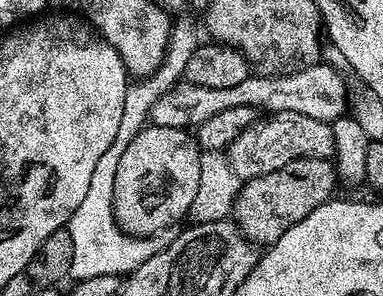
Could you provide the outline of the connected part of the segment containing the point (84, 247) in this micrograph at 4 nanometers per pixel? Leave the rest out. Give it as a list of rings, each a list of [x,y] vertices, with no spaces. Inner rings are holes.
[[[188,18],[182,19],[181,22],[177,21],[172,27],[172,36],[168,39],[168,51],[164,53],[160,67],[149,78],[133,81],[129,85],[126,101],[122,107],[122,121],[119,124],[118,132],[114,135],[114,144],[110,144],[106,148],[106,152],[102,152],[98,164],[94,164],[94,172],[90,176],[90,185],[86,196],[83,198],[82,204],[78,204],[78,208],[68,217],[66,228],[70,232],[70,240],[74,240],[74,260],[70,264],[70,275],[73,279],[79,280],[90,276],[114,276],[115,274],[127,276],[134,273],[142,264],[146,264],[146,260],[150,260],[150,256],[158,256],[158,252],[162,252],[162,248],[166,248],[176,239],[177,231],[175,229],[152,234],[149,238],[135,238],[133,234],[127,234],[120,230],[120,225],[117,224],[114,216],[114,176],[118,176],[118,164],[122,161],[122,152],[126,152],[130,140],[134,140],[134,136],[138,136],[138,132],[143,130],[148,122],[150,108],[154,108],[154,100],[162,100],[162,96],[166,96],[166,92],[170,92],[183,79],[186,64],[190,64],[190,56],[194,56],[197,45],[195,24]]]

